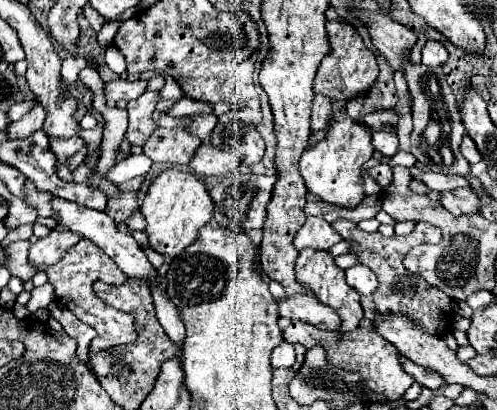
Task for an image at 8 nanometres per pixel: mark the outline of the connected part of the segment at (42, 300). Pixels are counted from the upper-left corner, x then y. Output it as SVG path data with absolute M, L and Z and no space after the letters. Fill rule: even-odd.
M42 285L42 287L34 287L32 289L32 297L30 297L30 301L26 303L26 309L30 311L30 313L36 313L38 309L46 309L50 303L54 301L54 297L52 297L52 285Z

